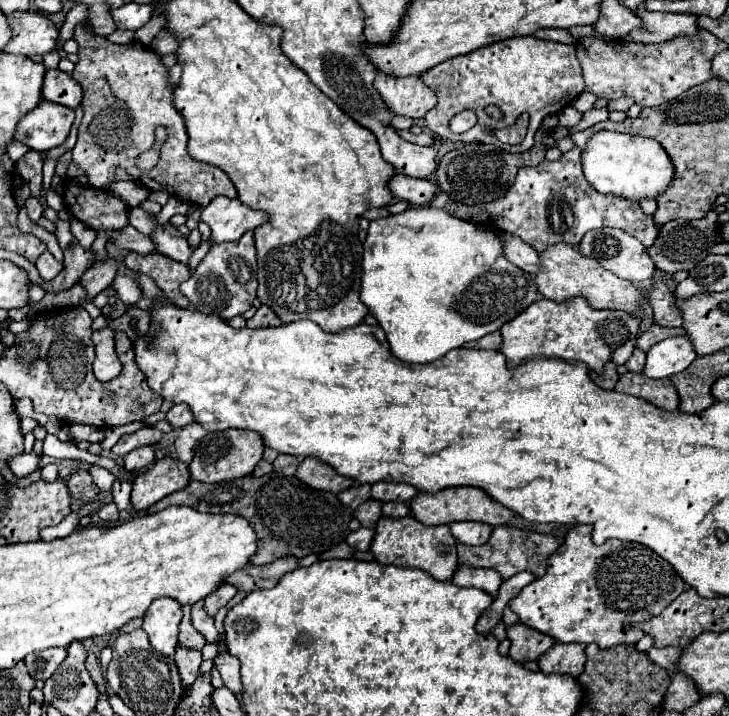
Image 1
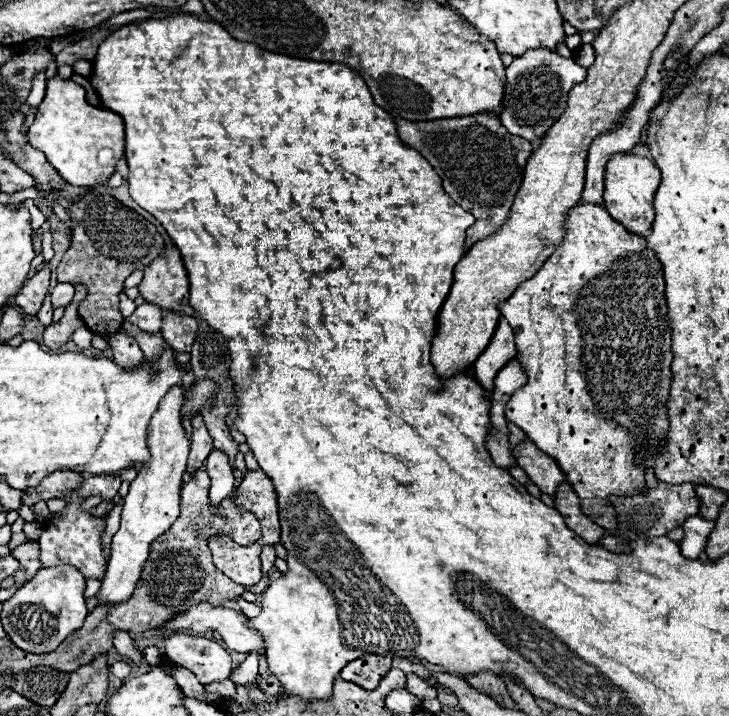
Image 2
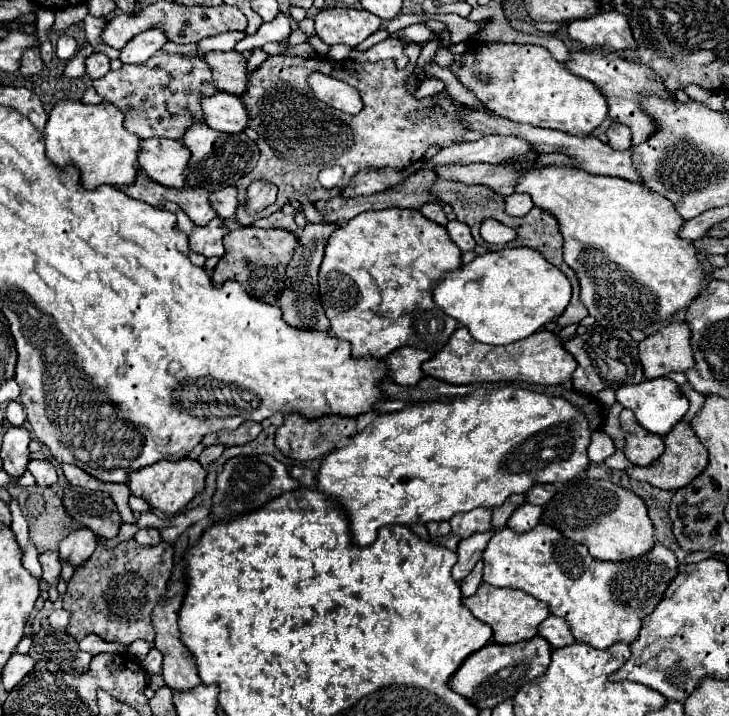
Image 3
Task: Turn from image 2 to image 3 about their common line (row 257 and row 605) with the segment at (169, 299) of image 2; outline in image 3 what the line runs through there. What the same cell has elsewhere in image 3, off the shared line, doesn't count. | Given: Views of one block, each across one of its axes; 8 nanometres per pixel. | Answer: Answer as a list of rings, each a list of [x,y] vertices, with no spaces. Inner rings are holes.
[[[184,582],[170,584],[170,586],[168,586],[168,592],[166,592],[166,598],[154,608],[154,616],[152,616],[154,630],[156,630],[154,646],[164,654],[162,676],[164,676],[166,686],[170,686],[174,692],[188,692],[192,686],[196,688],[196,686],[200,686],[200,682],[202,682],[200,676],[198,676],[196,660],[194,660],[194,656],[188,652],[188,648],[184,648],[184,642],[180,640],[180,630],[178,630],[178,624],[176,624],[178,610],[180,610],[182,598],[184,598],[184,590],[186,590],[186,584],[184,584]]]

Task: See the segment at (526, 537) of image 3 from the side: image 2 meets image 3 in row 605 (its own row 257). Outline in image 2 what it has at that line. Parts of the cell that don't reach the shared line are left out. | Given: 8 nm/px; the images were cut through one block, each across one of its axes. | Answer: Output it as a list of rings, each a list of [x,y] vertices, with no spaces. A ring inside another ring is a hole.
[[[580,202],[574,208],[570,208],[568,218],[564,222],[564,230],[566,230],[564,240],[556,246],[552,256],[546,258],[546,262],[538,268],[538,272],[532,278],[528,278],[526,282],[522,282],[520,288],[516,288],[514,294],[508,300],[498,304],[502,316],[512,326],[516,352],[518,352],[516,358],[520,360],[520,364],[522,364],[526,376],[528,376],[528,382],[524,384],[524,388],[520,388],[512,396],[512,400],[506,404],[506,418],[512,424],[520,426],[528,434],[528,438],[534,444],[538,444],[538,448],[542,452],[546,452],[548,456],[552,456],[558,462],[558,466],[562,468],[562,472],[568,478],[568,484],[580,496],[582,512],[586,516],[590,516],[596,524],[606,528],[610,534],[614,534],[616,532],[616,510],[612,508],[608,496],[612,496],[612,494],[634,496],[636,492],[644,492],[644,488],[646,488],[646,482],[644,482],[646,466],[644,466],[642,460],[660,452],[660,448],[666,440],[666,434],[670,430],[666,404],[670,400],[670,380],[672,380],[672,372],[670,372],[672,332],[670,332],[670,316],[668,316],[668,306],[666,306],[666,296],[664,296],[664,272],[662,272],[662,264],[656,258],[654,250],[646,248],[646,240],[642,236],[630,234],[600,204],[582,204]]]

